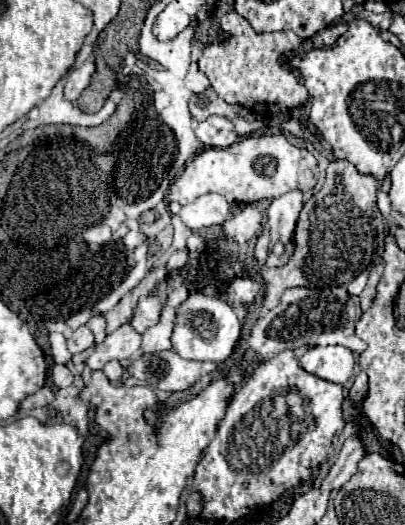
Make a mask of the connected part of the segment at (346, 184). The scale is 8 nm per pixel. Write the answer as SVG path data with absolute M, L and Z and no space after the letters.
M334 160L326 170L326 182L320 192L304 204L300 218L292 236L292 256L280 266L272 268L266 264L270 232L264 230L256 242L254 254L258 258L260 276L266 284L264 308L272 310L284 290L288 288L330 288L346 286L360 272L370 268L376 262L382 262L386 222L376 208L376 190L378 182L372 176L362 176L348 160Z

